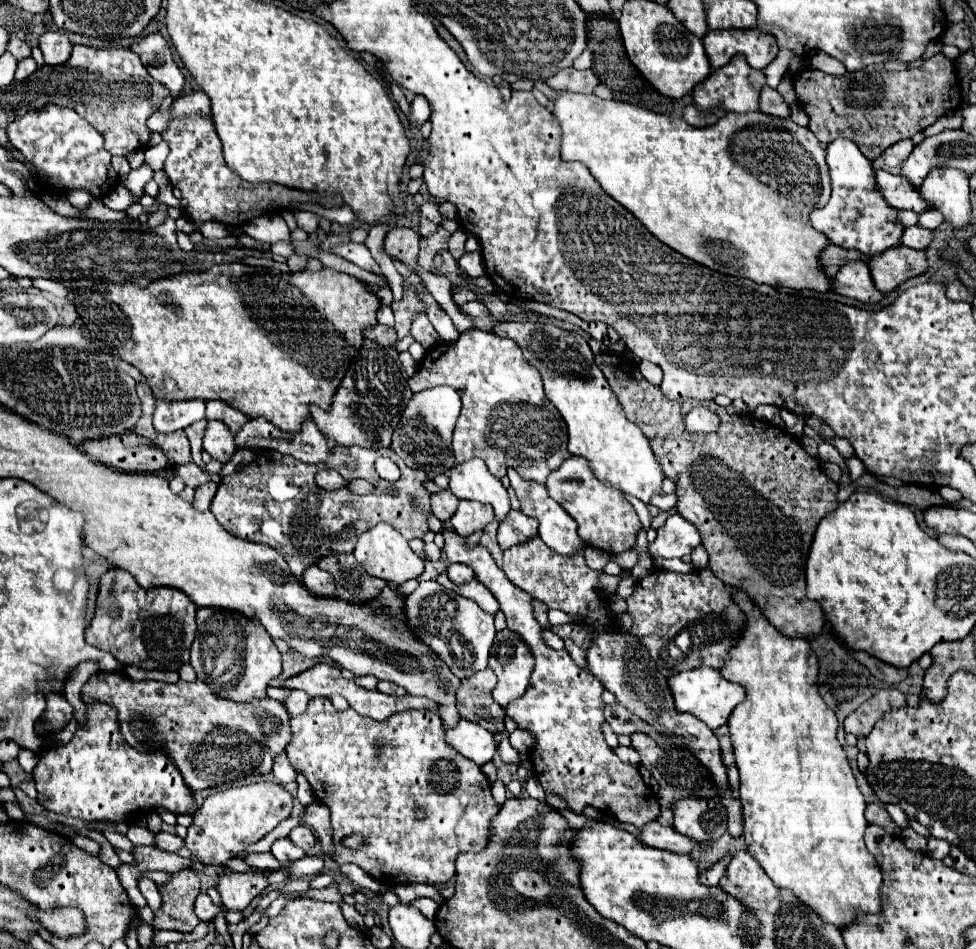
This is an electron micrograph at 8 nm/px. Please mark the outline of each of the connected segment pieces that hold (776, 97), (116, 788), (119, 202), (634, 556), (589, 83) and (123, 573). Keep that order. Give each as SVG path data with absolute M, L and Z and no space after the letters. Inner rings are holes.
M765 86L765 88L761 90L759 108L761 108L763 112L767 112L767 114L771 114L771 116L779 116L779 118L787 118L787 116L791 114L787 102L783 100L783 96L781 96L777 90L769 88L769 86Z
M105 704L87 706L87 726L77 728L73 740L61 748L49 748L41 754L37 768L33 770L33 780L37 784L37 800L49 812L59 812L67 816L77 816L83 820L131 820L143 816L145 812L163 806L173 814L185 814L191 806L191 790L183 784L179 770L163 756L163 752L141 752L131 748L117 724L117 712Z
M117 184L117 188L113 188L105 198L103 198L103 204L111 210L127 210L127 206L131 204L131 194L129 190L125 190L121 184Z
M635 549L627 550L614 555L613 559L623 570L631 570L638 562L638 554Z
M565 68L559 70L555 76L547 78L545 84L555 90L555 92L583 92L591 94L593 88L599 84L599 78L595 76L593 70L575 70L575 68Z
M113 568L99 578L99 594L95 616L85 630L85 642L111 652L121 664L133 664L145 670L179 670L189 662L189 650L195 640L195 612L197 606L191 602L187 594L175 588L141 588L135 578L127 570Z

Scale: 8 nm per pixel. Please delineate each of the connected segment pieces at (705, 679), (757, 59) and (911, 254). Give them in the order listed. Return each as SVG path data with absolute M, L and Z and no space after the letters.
M695 668L695 670L679 672L669 678L669 688L673 694L675 710L693 714L695 718L703 720L711 730L727 724L733 708L745 698L745 690L739 684L723 680L719 676L719 670L713 668Z
M709 30L703 38L705 54L713 68L725 66L735 54L743 54L751 68L763 70L779 52L773 36L753 30Z
M899 246L879 256L873 256L869 268L871 268L875 286L887 294L887 292L893 292L905 280L925 274L929 264L927 264L925 252Z

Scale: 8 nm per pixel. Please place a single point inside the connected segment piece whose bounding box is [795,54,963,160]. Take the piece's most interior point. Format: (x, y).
(886, 107)

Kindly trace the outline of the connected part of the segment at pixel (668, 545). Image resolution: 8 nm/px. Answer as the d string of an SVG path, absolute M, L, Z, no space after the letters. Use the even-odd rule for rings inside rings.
M671 514L667 522L657 530L657 538L649 546L649 552L663 558L681 558L685 554L691 554L699 544L701 536L695 526L683 520L679 514Z

